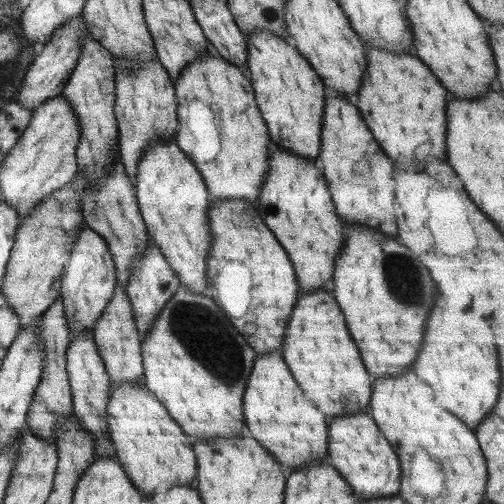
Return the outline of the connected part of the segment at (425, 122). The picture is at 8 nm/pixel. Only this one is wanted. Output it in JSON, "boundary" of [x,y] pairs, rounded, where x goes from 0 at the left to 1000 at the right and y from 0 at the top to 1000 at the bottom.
{"boundary":[[[722,83],[720,91],[726,103],[728,137],[708,183],[708,218],[760,306],[782,325],[827,333],[831,323],[817,313],[819,296],[829,286],[851,282],[855,302],[863,306],[863,321],[875,317],[883,310],[883,210],[895,198],[883,175],[871,171],[867,155],[823,109],[774,107],[754,95],[726,91]]]}

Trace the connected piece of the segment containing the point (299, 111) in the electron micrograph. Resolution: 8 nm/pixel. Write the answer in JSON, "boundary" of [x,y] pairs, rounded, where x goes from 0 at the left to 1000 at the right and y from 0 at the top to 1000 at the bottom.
{"boundary":[[[528,60],[500,62],[500,67],[486,67],[484,77],[492,91],[486,131],[496,143],[504,196],[538,288],[609,317],[629,317],[649,190],[641,165],[573,77],[554,75]]]}

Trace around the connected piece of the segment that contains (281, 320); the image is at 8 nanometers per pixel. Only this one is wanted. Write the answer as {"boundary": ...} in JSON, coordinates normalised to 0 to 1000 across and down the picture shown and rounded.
{"boundary":[[[458,395],[417,403],[413,413],[413,446],[417,452],[417,494],[409,508],[409,552],[423,563],[423,548],[435,528],[454,520],[478,520],[494,532],[498,546],[498,595],[478,631],[454,631],[466,655],[506,702],[530,702],[558,690],[565,647],[593,577],[591,560],[573,520],[569,502],[546,476],[542,462],[514,433],[506,407],[478,395]]]}

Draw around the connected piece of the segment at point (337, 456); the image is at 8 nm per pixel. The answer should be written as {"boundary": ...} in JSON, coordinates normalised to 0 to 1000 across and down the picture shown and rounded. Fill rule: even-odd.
{"boundary":[[[698,817],[692,825],[677,825],[657,837],[649,905],[657,913],[657,925],[677,940],[677,948],[696,966],[700,980],[714,994],[788,984],[792,972],[788,905],[728,821]]]}

